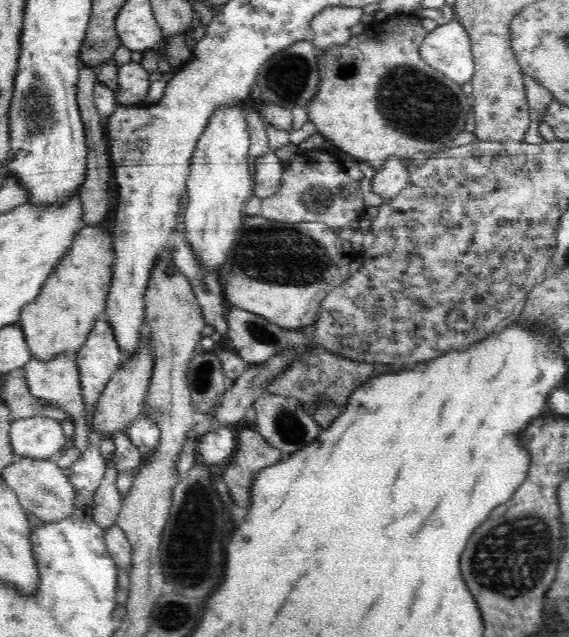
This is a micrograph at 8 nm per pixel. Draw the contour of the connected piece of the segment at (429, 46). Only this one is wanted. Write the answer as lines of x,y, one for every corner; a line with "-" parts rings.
458,19
429,32
421,42
419,53
423,61
449,81
464,84
474,77
470,37

